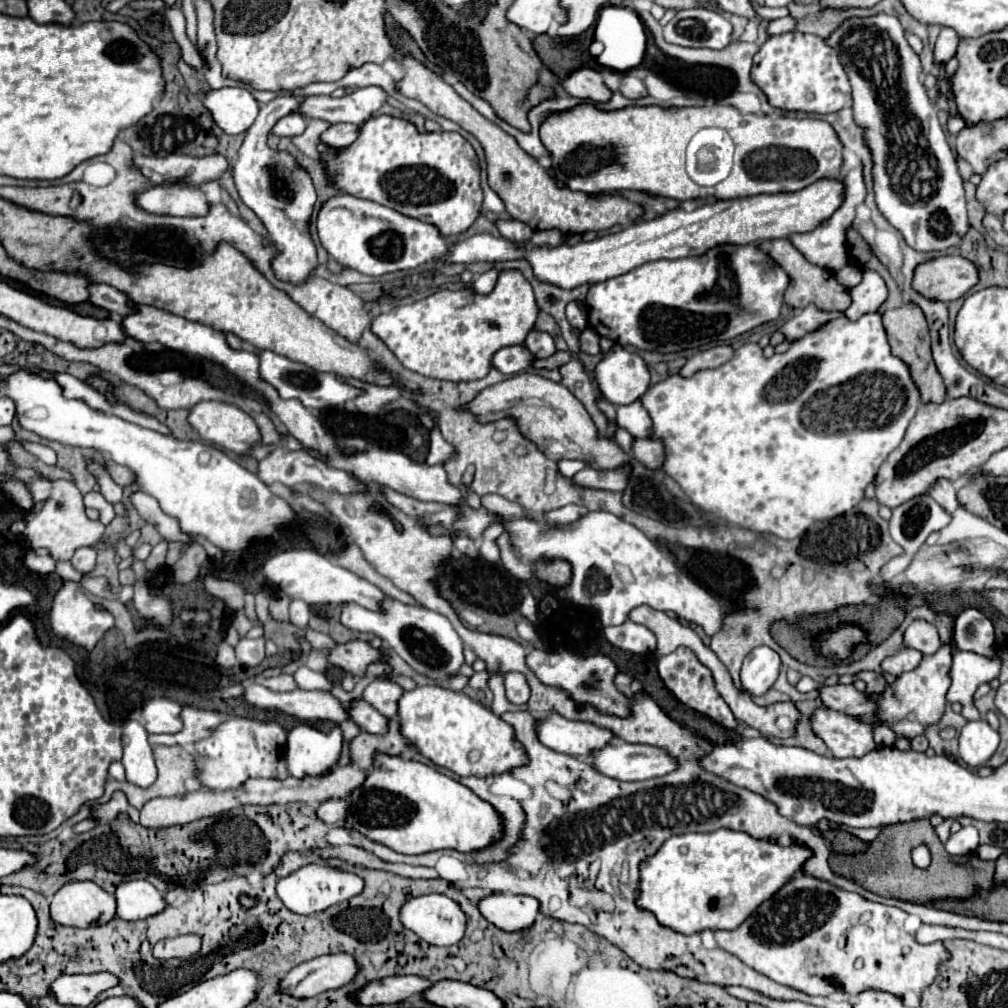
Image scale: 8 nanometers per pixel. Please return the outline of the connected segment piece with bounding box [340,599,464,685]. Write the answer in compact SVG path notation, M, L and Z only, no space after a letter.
M386 599L384 613L366 611L364 607L358 607L356 603L342 605L340 621L344 627L362 631L362 633L374 633L380 639L384 639L416 673L432 679L434 683L446 685L448 679L460 673L460 667L464 665L464 653L462 653L462 639L450 625L450 621L424 607L410 607L392 599Z

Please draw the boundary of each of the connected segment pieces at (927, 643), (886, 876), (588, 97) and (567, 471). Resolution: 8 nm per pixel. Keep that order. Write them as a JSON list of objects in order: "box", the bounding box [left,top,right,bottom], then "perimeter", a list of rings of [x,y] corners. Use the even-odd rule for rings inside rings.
[{"box":[904,621,940,655],"perimeter":[[[914,621],[904,633],[904,647],[916,649],[924,655],[932,655],[940,647],[936,627],[928,621]]]},{"box":[830,819,994,903],"perimeter":[[[928,819],[914,823],[896,823],[882,829],[882,833],[872,841],[866,853],[842,855],[834,853],[830,857],[830,867],[842,877],[854,877],[862,887],[870,889],[876,895],[892,897],[908,903],[930,903],[936,899],[970,899],[980,889],[992,889],[992,873],[986,873],[986,867],[994,867],[992,861],[980,861],[976,855],[954,857],[948,855],[944,845],[934,835]],[[926,845],[930,849],[932,863],[928,869],[920,869],[912,863],[912,849]]]},{"box":[560,67,610,103],"perimeter":[[[580,67],[570,71],[564,79],[560,79],[560,85],[564,87],[566,93],[584,101],[600,103],[610,99],[610,89],[602,83],[600,73],[590,67]]]},{"box":[558,459,586,477],"perimeter":[[[562,459],[560,463],[558,463],[558,471],[560,471],[560,475],[562,477],[574,477],[580,469],[584,469],[586,467],[586,463],[582,463],[582,461],[568,461],[568,459]]]}]

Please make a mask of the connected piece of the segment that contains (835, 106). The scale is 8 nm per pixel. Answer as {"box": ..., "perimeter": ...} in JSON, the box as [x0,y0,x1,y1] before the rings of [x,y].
{"box":[750,31,852,115],"perimeter":[[[792,31],[770,37],[754,55],[750,75],[766,95],[768,103],[782,111],[824,115],[840,111],[852,103],[850,81],[838,53],[818,35]]]}

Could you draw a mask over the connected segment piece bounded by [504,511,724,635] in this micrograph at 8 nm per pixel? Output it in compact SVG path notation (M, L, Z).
M588 513L568 531L560 531L544 519L504 521L504 529L512 533L510 545L516 547L524 561L536 561L540 557L562 557L570 561L574 577L568 587L560 589L560 595L598 613L602 625L624 623L630 609L650 605L660 611L674 611L682 619L704 627L706 635L716 635L724 629L724 613L718 601L688 575L680 573L676 563L640 529L612 513Z

